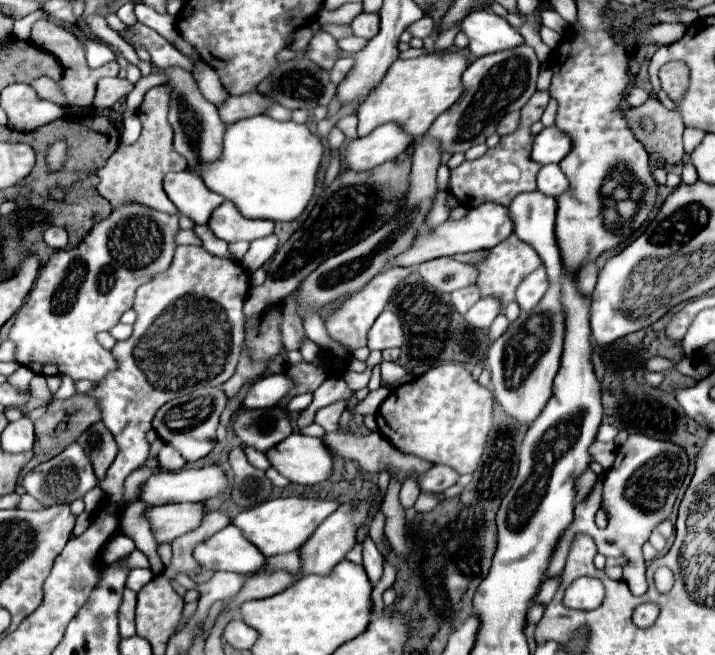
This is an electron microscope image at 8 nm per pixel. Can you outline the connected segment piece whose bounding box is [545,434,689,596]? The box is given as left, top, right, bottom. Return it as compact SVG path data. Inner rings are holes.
M643 434L629 436L627 442L619 448L613 468L607 470L607 474L605 474L601 508L607 512L609 526L605 530L599 530L599 528L593 528L593 524L571 522L555 546L555 552L549 560L549 568L545 570L545 576L555 578L563 572L569 542L573 540L573 536L577 532L585 532L595 538L599 554L613 556L613 558L628 558L626 569L630 569L629 588L635 596L641 596L647 590L646 565L643 554L641 554L641 546L649 540L655 526L669 518L675 496L677 496L679 488L683 486L683 480L687 474L687 464L689 464L689 460L685 456L685 450L679 448L677 444L659 442L659 440L643 436ZM637 468L639 468L639 484L635 478L631 480L631 476L633 476L633 472L637 472ZM627 486L631 486L633 490L627 492Z

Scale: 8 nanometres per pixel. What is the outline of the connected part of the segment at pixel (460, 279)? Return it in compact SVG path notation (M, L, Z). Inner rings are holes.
M451 258L429 260L419 266L419 274L441 292L453 292L471 286L477 280L477 270L471 264L455 262Z

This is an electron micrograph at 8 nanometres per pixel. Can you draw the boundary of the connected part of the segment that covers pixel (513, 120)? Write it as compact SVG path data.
M511 112L509 116L505 116L503 120L501 120L501 124L497 126L497 134L499 136L505 136L505 134L511 134L511 132L515 132L517 128L519 128L519 112Z

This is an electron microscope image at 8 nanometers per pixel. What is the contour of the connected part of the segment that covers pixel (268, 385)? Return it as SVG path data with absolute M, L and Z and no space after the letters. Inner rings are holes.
M275 374L261 378L253 384L249 394L245 396L245 408L273 408L279 406L283 398L293 390L293 380L287 374Z

